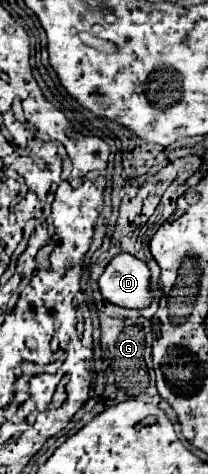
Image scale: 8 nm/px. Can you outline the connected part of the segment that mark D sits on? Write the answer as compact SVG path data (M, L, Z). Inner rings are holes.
M118 253L110 259L98 287L106 301L120 307L146 307L152 299L150 269L130 253Z

